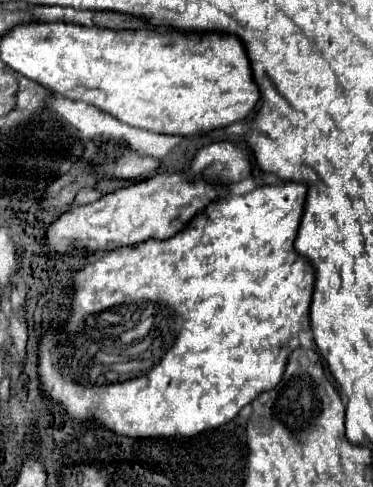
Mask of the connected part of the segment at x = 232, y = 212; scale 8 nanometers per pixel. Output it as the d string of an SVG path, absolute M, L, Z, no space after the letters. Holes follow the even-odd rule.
M288 182L280 186L260 186L244 196L222 194L218 200L214 200L202 212L198 212L172 238L148 240L140 246L112 250L100 258L90 260L82 270L76 272L72 280L72 296L66 306L70 316L66 318L66 322L52 326L38 342L38 380L40 380L38 388L54 404L58 404L70 418L78 422L92 422L92 424L96 422L98 426L128 438L172 438L172 436L192 438L200 432L214 430L230 422L246 404L250 404L256 398L256 394L272 390L272 386L280 382L288 354L300 346L298 334L302 330L308 330L308 310L314 290L314 268L306 258L294 252L294 238L298 234L298 222L304 212L302 208L304 200L306 200L306 186L298 182ZM102 348L108 350L106 354L118 354L120 360L112 364L96 362L90 366L90 360L94 360L94 356Z

